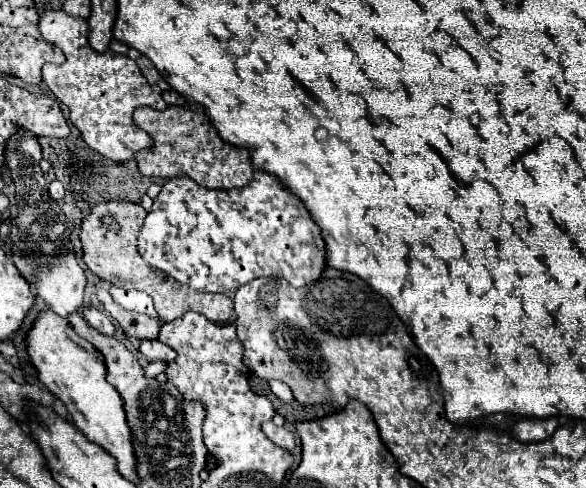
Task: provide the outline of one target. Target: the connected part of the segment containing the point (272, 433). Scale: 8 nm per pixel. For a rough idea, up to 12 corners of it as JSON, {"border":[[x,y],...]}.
{"border":[[272,421],[262,425],[266,437],[278,447],[292,451],[296,445],[292,431],[276,427]]}

